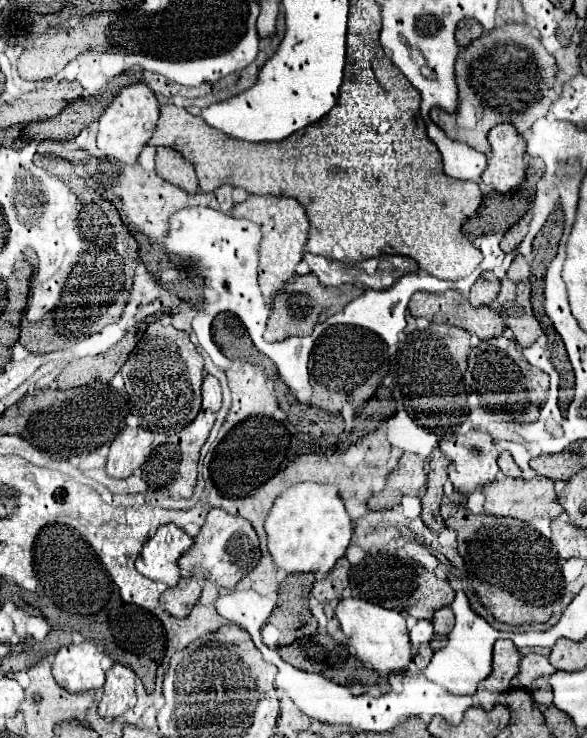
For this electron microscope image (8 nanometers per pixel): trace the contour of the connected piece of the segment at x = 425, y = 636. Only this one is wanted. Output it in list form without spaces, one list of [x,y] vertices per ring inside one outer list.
[[[418,620],[418,624],[410,630],[410,642],[414,646],[414,650],[424,644],[424,642],[430,642],[434,636],[434,628],[432,628],[432,622],[430,620]]]

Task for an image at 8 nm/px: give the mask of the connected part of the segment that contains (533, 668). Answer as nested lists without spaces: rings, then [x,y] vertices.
[[[526,654],[520,660],[520,672],[518,672],[518,680],[522,684],[522,688],[530,688],[532,682],[540,676],[550,676],[556,668],[548,662],[546,656],[542,654]]]

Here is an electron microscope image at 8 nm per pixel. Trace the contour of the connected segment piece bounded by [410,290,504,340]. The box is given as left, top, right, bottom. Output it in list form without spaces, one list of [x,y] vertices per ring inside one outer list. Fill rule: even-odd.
[[[446,290],[446,292],[440,292],[440,294],[416,292],[410,300],[410,314],[412,316],[424,316],[430,322],[442,322],[442,324],[452,324],[452,326],[464,328],[464,330],[468,330],[470,334],[476,334],[482,340],[500,336],[502,330],[504,330],[504,320],[494,308],[490,308],[490,306],[472,308],[468,298],[464,298],[458,290]]]

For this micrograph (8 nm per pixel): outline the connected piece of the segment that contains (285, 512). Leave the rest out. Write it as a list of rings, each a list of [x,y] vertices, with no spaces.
[[[298,482],[282,492],[266,522],[268,552],[278,570],[284,572],[330,572],[340,556],[344,556],[352,538],[352,520],[344,508],[338,488],[330,484]]]

